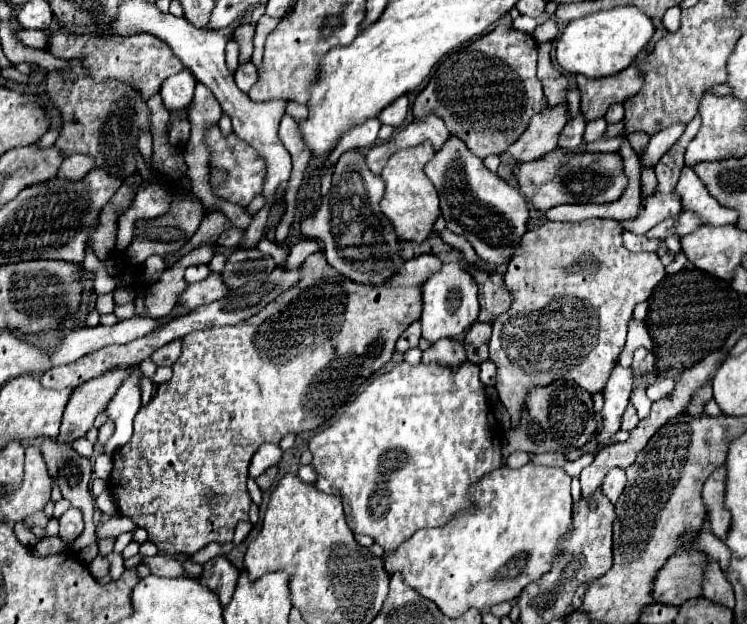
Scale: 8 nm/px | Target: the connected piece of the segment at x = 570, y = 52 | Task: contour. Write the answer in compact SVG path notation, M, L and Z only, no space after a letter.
M620 6L572 20L558 38L556 60L566 72L572 74L584 74L588 78L612 76L628 68L652 36L654 24L644 12L634 6Z

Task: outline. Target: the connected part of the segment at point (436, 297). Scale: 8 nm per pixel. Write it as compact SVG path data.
M444 264L440 272L424 282L424 310L422 310L422 336L434 344L440 338L456 338L458 334L466 332L476 320L480 312L478 304L478 284L474 278L458 264Z

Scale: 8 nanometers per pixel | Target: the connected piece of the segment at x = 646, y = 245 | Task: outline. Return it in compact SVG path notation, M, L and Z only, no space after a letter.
M624 232L622 238L624 238L624 246L630 252L656 252L660 246L660 240L648 240L646 236L638 236L632 232Z

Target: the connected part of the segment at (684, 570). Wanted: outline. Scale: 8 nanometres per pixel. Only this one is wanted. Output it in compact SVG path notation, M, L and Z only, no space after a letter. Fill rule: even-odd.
M682 550L672 556L654 580L654 600L678 606L694 596L702 596L702 576L706 564L706 556L698 550Z

